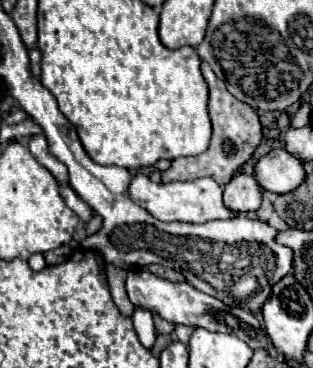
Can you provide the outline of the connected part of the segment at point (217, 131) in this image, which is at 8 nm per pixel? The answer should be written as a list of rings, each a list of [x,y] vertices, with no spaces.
[[[205,61],[201,63],[201,73],[209,85],[209,117],[213,123],[213,135],[211,135],[209,149],[197,157],[179,157],[179,159],[171,161],[171,167],[167,171],[161,171],[163,183],[189,181],[189,179],[197,179],[197,177],[213,177],[219,185],[225,185],[261,143],[261,123],[259,123],[257,111],[253,111],[253,107],[249,107],[247,103],[241,103],[237,97],[233,97],[227,91],[225,83],[215,77],[215,73],[211,71],[211,67]]]

